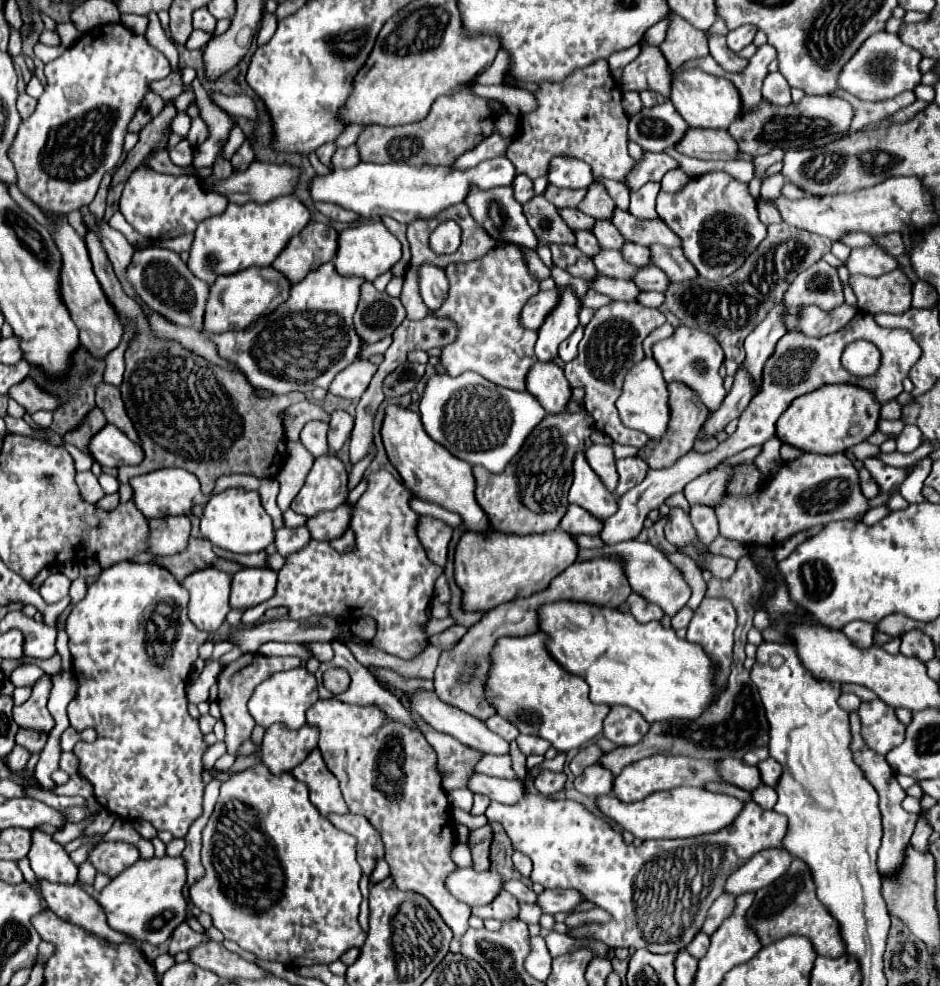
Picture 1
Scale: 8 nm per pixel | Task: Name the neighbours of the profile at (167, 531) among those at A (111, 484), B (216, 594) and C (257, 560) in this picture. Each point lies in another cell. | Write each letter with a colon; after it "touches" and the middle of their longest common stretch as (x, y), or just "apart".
A: apart
B: apart
C: apart

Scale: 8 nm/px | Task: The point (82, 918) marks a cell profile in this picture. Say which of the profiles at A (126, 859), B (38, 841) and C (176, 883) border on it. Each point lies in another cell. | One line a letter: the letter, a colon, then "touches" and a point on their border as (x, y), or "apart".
A: apart
B: touches (58, 882)
C: touches (109, 924)

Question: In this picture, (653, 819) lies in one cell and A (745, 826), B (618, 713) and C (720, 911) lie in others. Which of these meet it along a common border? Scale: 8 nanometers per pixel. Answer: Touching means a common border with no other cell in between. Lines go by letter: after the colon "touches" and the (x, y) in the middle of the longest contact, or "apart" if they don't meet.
A: touches (698, 834)
B: apart
C: apart

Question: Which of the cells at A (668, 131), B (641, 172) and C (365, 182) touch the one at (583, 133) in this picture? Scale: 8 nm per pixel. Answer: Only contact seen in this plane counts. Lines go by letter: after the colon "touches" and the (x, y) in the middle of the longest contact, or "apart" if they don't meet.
A: touches (627, 129)
B: touches (628, 172)
C: touches (512, 163)

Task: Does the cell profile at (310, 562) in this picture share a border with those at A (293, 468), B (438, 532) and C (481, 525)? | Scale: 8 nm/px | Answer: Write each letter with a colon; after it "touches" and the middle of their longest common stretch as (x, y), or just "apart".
A: apart
B: touches (423, 546)
C: touches (407, 488)

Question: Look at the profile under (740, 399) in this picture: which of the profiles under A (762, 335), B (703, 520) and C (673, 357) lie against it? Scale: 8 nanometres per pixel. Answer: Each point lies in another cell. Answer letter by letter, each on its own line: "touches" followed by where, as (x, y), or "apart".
A: touches (750, 375)
B: apart
C: touches (720, 404)

